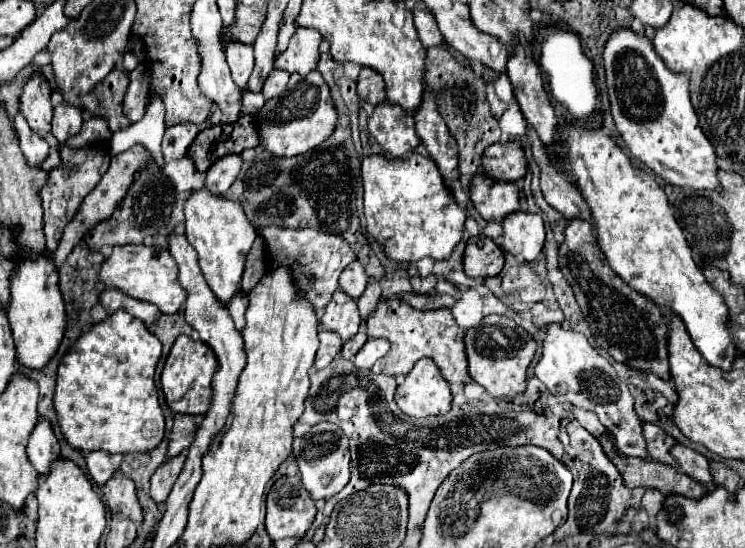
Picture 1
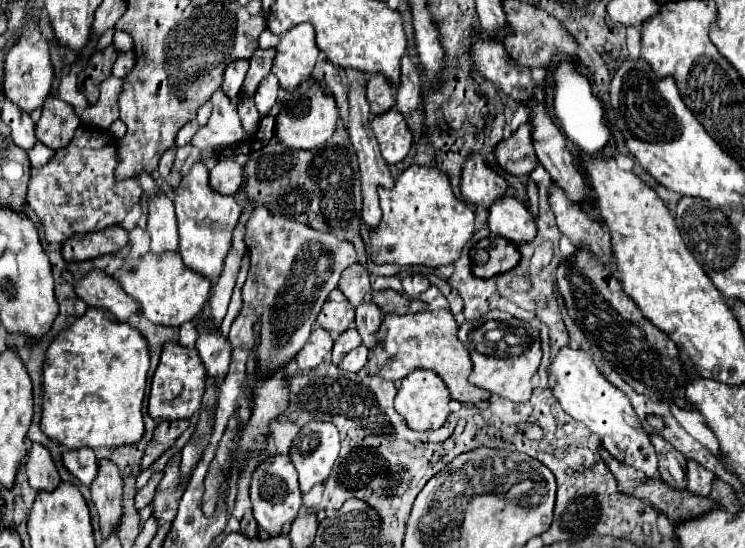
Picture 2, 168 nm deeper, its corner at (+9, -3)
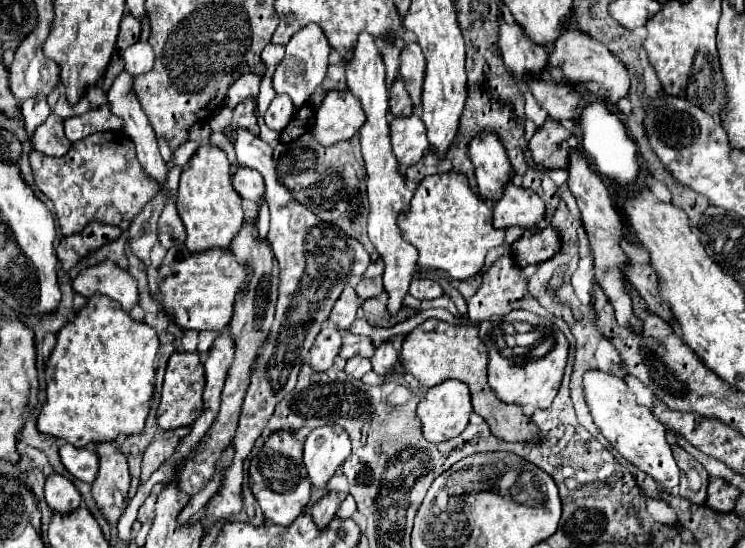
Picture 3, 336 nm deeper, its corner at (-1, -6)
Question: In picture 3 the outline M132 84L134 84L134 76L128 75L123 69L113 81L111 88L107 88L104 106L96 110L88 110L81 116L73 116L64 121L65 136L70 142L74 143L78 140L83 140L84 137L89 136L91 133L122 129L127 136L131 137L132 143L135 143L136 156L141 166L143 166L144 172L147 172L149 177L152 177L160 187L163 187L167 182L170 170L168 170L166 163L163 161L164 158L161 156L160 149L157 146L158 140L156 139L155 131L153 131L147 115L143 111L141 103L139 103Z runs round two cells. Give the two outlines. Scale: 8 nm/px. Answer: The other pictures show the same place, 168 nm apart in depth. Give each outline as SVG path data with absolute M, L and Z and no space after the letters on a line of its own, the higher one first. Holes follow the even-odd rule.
M123 69L113 81L111 88L107 88L106 104L111 109L112 115L118 116L123 120L122 131L131 137L132 143L135 143L136 156L141 166L143 166L144 172L147 172L149 177L152 177L160 187L163 187L167 182L170 170L168 170L166 163L163 161L164 158L161 156L160 149L157 146L158 140L156 139L155 131L153 131L147 115L143 111L141 103L139 103L132 84L134 84L134 76L128 75Z
M105 103L99 109L88 110L81 116L67 118L63 126L66 138L74 143L91 133L120 130L123 127L123 120L112 115L111 109Z

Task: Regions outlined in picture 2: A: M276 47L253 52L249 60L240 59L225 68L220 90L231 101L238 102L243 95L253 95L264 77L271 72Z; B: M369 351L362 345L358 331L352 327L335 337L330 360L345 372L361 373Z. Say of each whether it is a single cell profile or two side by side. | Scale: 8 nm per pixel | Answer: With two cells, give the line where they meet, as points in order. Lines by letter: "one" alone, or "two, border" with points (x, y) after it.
A: two, border (249, 60), (249, 66), (239, 92), (241, 95)
B: two, border (361, 345), (359, 344), (353, 348), (338, 364)

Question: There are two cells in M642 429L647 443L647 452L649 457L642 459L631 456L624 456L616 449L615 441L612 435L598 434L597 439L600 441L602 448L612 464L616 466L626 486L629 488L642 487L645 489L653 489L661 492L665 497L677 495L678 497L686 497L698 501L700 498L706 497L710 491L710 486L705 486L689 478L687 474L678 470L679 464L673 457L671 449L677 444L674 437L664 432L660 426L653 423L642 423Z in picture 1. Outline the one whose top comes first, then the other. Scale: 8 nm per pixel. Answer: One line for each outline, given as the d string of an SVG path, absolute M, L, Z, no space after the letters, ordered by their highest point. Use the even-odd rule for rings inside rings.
M642 423L642 429L649 457L655 460L655 462L661 462L662 464L678 468L679 464L677 464L671 453L671 449L677 444L674 437L653 423Z
M610 433L598 434L597 439L600 441L606 456L616 466L620 475L622 475L624 483L629 488L642 487L645 489L653 489L661 492L665 497L677 495L678 497L686 497L688 499L694 499L695 501L706 497L710 491L710 486L696 482L694 479L689 478L687 474L684 474L684 472L679 471L678 468L662 464L661 462L655 462L650 457L642 459L624 456L624 454L618 452L618 449L616 449L614 438Z

